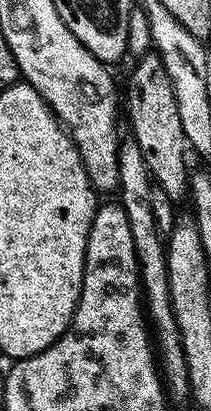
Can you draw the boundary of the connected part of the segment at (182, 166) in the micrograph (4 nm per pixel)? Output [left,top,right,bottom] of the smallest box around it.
[125,53,189,201]

